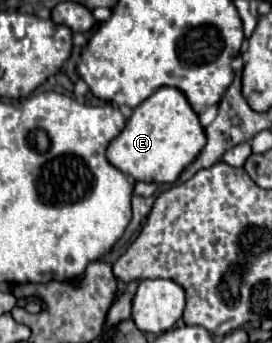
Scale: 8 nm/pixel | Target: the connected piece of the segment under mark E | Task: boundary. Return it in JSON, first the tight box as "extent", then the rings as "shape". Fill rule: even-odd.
{"extent":[106,86,206,184],"shape":[[[164,86],[134,108],[124,130],[110,142],[106,158],[112,166],[134,180],[172,184],[204,146],[206,138],[204,128],[198,122],[198,114],[190,108],[180,90]]]}

